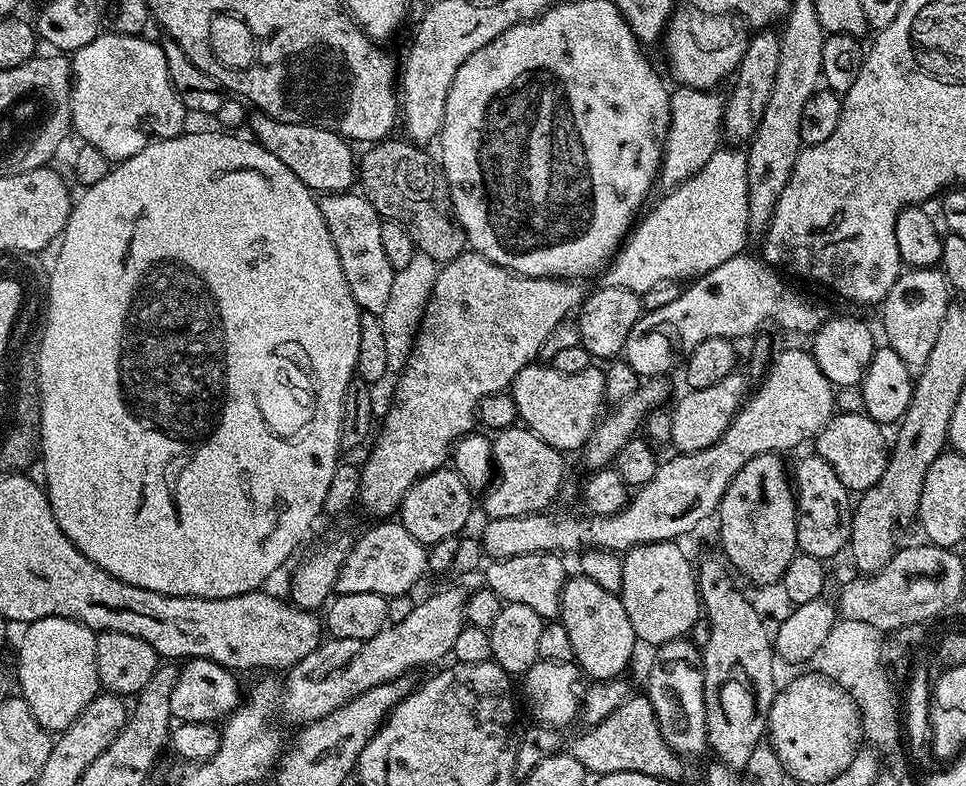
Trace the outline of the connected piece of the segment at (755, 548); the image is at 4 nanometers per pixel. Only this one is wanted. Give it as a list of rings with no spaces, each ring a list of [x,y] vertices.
[[[767,452],[766,454],[758,454],[754,458],[750,458],[750,462],[746,462],[746,466],[742,466],[742,470],[738,470],[738,474],[734,474],[734,478],[730,482],[730,486],[726,490],[726,494],[720,500],[718,509],[718,517],[720,516],[720,544],[723,555],[726,557],[729,565],[737,573],[741,572],[746,579],[752,584],[776,584],[779,585],[784,579],[784,571],[786,566],[790,566],[790,562],[798,555],[796,546],[796,498],[793,489],[790,487],[790,472],[784,469],[784,464],[779,455],[775,452]]]

